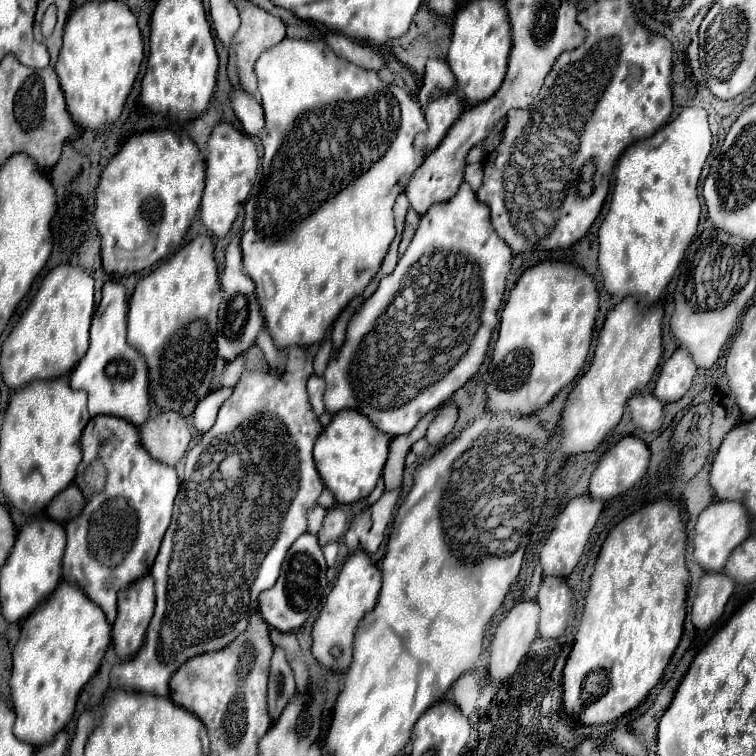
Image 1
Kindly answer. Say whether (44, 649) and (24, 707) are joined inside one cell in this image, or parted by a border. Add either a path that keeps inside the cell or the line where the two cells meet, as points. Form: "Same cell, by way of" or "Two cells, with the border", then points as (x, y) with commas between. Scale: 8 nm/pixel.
Same cell, by way of (34, 678)

